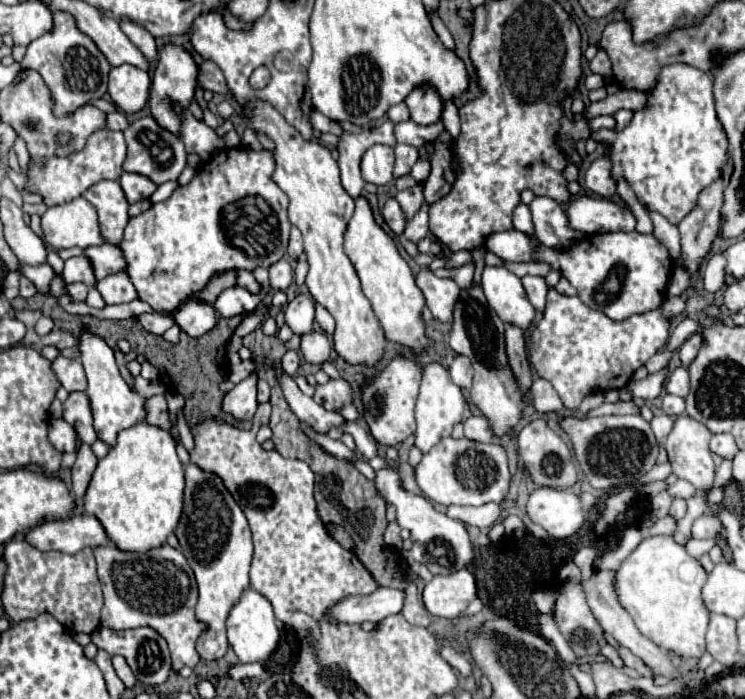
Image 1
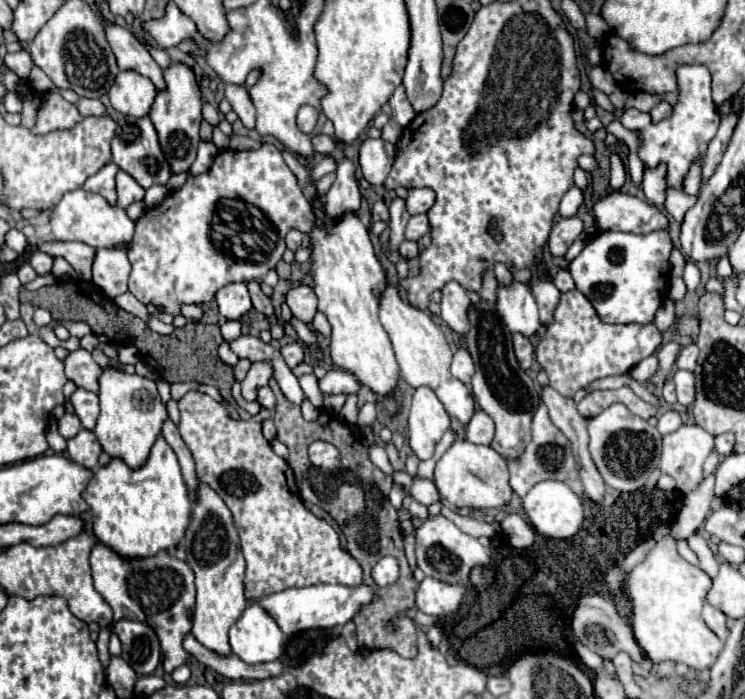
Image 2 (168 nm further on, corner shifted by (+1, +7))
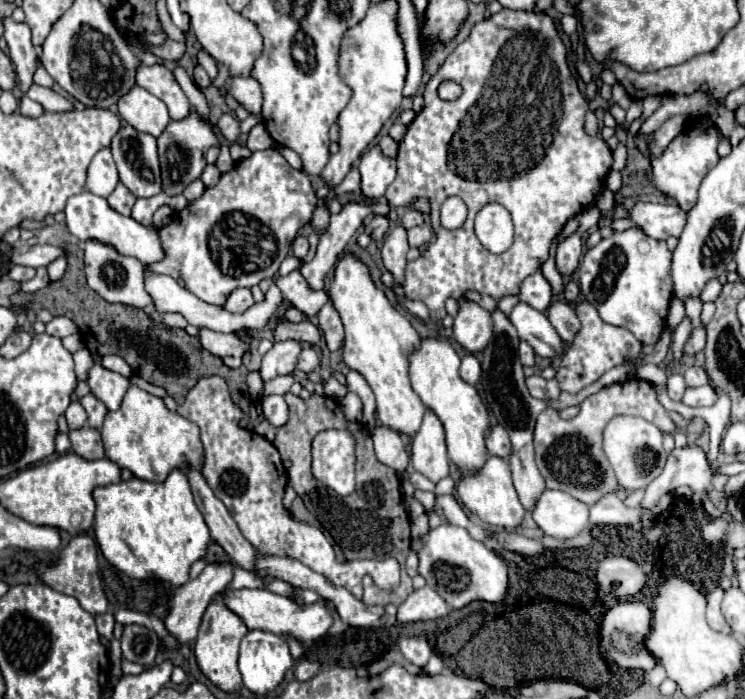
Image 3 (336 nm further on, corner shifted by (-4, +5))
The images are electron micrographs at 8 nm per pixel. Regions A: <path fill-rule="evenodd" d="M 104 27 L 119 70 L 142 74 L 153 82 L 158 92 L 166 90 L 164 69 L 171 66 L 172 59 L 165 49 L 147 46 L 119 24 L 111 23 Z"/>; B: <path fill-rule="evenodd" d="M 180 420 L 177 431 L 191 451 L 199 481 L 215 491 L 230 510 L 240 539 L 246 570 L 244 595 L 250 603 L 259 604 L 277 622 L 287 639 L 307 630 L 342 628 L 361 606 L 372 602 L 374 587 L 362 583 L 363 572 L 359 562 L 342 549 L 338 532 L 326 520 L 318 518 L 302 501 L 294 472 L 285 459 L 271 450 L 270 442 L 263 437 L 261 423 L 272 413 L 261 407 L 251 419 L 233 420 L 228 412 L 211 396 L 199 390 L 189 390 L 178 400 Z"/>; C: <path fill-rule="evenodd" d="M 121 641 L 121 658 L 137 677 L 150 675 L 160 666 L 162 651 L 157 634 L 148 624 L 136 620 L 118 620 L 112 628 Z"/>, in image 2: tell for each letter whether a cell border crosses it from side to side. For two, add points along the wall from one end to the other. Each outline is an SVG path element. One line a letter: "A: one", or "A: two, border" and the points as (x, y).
A: two, border (148, 46), (151, 57), (163, 69)
B: two, border (361, 583), (354, 586), (318, 583), (305, 587), (288, 587), (254, 597), (249, 601)
C: one

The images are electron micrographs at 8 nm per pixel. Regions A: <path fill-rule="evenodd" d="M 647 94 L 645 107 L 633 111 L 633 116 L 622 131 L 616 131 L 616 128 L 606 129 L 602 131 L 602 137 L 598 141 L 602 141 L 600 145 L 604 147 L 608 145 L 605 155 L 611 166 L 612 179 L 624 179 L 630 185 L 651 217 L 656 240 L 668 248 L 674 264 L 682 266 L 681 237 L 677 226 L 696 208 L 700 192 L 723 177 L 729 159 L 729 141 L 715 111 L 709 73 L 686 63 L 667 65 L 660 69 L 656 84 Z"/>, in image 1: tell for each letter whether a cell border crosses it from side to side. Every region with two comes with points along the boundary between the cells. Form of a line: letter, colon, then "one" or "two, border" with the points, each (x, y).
A: two, border (647, 210), (658, 212), (676, 226)

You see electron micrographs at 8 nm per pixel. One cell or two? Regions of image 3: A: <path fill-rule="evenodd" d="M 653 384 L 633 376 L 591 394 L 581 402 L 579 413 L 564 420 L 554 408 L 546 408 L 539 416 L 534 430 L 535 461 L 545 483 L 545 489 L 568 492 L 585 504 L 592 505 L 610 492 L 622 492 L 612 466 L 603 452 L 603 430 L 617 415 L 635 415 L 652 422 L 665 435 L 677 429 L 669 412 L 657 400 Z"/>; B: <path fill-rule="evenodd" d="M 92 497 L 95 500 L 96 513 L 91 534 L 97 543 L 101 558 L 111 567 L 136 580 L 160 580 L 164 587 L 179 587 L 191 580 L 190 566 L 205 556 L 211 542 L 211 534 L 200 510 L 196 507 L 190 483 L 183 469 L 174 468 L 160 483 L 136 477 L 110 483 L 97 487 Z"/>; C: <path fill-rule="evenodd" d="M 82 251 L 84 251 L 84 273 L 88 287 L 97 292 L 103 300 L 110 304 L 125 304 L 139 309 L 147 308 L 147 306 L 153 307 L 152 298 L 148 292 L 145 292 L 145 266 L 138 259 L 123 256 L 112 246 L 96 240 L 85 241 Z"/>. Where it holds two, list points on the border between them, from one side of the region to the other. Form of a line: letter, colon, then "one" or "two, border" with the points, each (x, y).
A: one
B: one
C: one

